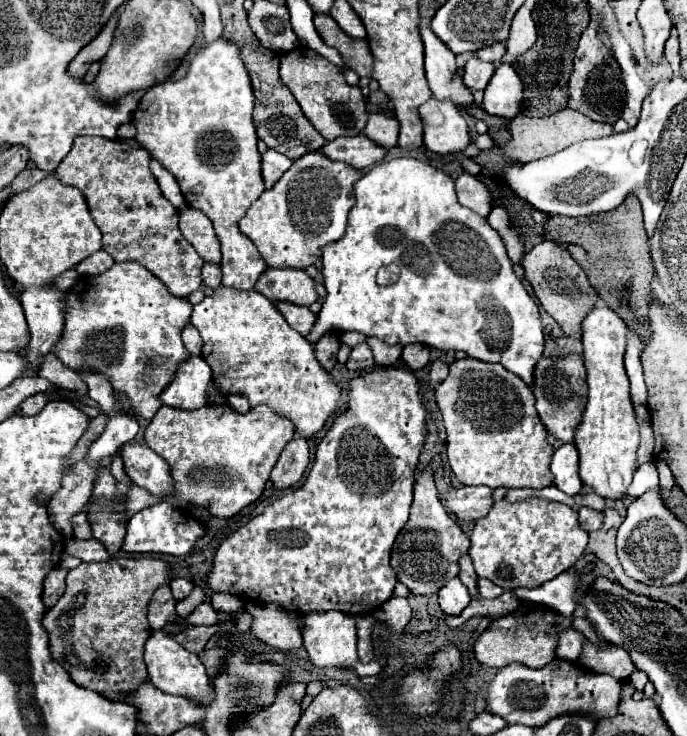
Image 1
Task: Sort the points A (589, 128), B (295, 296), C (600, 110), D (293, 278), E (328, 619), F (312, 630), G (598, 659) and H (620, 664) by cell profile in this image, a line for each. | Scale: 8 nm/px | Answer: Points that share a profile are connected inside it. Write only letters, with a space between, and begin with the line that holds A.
A
B D
C
E F
G H

